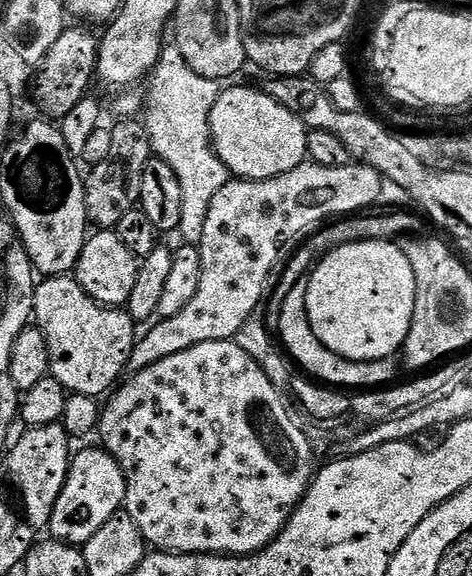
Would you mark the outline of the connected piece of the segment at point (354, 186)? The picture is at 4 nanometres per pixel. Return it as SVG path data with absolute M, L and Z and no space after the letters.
M304 162L293 170L277 174L268 180L228 180L213 197L213 202L209 202L209 218L205 218L205 230L201 233L201 242L197 246L201 254L201 286L197 286L197 295L189 301L185 310L181 310L181 314L160 319L160 324L152 323L152 328L136 339L135 349L131 351L130 371L137 373L145 370L161 362L161 358L173 358L173 354L181 354L181 350L189 350L201 342L234 340L241 326L253 314L254 308L264 303L265 291L262 287L279 254L284 251L283 244L290 240L298 241L320 222L346 218L370 209L370 204L382 194L383 187L385 181L377 170L354 162L336 168Z

